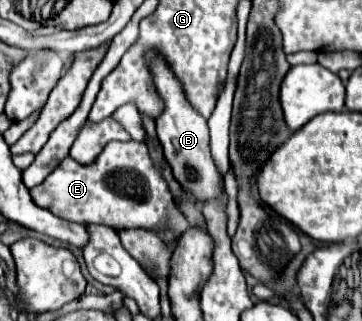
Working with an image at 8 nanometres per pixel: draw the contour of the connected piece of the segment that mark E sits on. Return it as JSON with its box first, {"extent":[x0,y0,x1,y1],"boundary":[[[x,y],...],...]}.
{"extent":[29,141,189,239],"boundary":[[[109,141],[93,163],[81,165],[75,159],[63,159],[43,183],[29,189],[33,203],[51,211],[65,221],[83,225],[107,225],[115,231],[147,229],[159,233],[163,227],[179,239],[189,229],[187,219],[179,213],[165,179],[149,159],[147,145],[139,141]]]}

